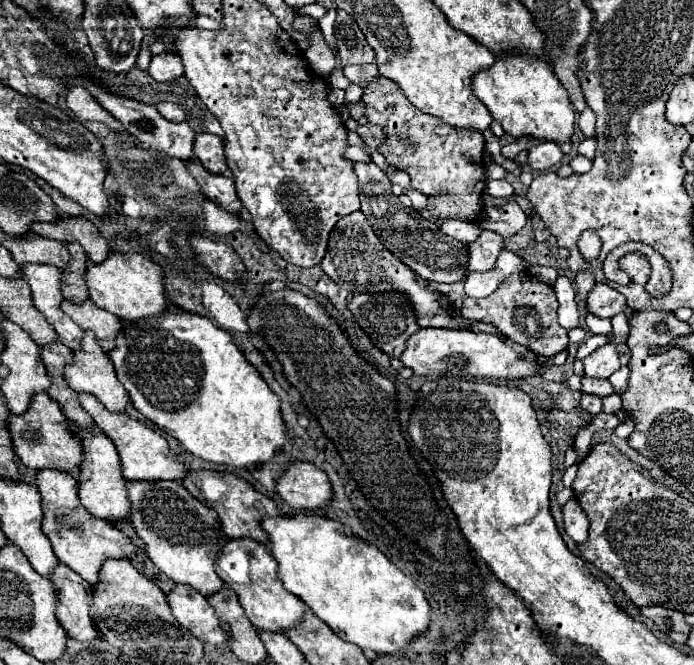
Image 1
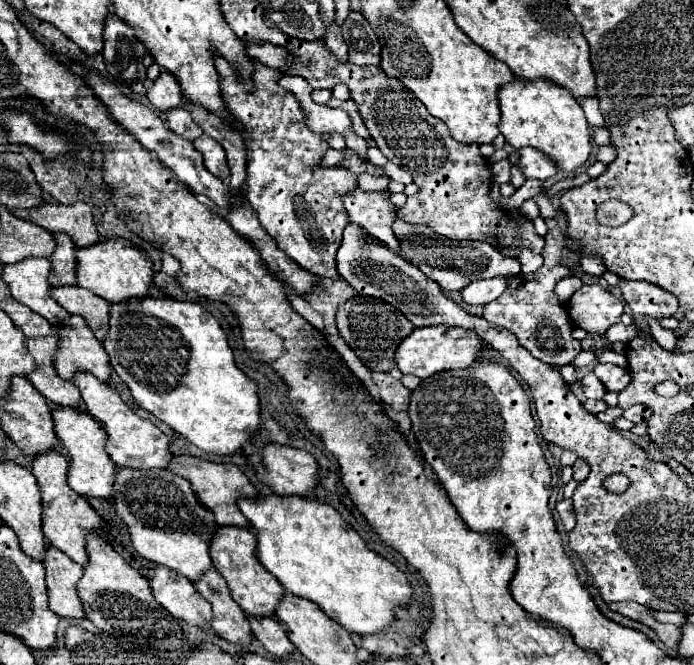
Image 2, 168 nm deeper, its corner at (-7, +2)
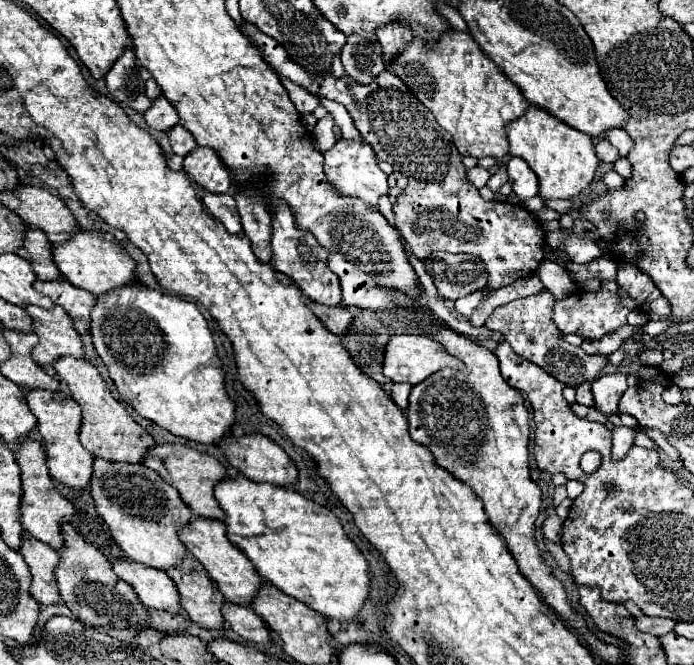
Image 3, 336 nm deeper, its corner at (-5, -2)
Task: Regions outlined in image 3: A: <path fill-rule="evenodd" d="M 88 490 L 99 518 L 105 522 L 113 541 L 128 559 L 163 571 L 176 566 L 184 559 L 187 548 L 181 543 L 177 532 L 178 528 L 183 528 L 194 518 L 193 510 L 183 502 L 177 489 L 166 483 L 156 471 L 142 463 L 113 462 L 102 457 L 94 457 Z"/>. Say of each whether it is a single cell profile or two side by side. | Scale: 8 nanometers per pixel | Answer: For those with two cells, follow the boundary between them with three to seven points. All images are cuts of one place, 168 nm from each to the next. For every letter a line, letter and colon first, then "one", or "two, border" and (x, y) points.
A: one

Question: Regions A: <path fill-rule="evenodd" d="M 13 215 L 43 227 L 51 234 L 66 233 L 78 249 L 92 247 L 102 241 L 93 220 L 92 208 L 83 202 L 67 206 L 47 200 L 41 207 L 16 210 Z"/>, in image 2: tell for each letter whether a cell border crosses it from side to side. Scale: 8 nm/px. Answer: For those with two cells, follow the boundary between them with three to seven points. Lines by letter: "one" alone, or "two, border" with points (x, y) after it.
A: one

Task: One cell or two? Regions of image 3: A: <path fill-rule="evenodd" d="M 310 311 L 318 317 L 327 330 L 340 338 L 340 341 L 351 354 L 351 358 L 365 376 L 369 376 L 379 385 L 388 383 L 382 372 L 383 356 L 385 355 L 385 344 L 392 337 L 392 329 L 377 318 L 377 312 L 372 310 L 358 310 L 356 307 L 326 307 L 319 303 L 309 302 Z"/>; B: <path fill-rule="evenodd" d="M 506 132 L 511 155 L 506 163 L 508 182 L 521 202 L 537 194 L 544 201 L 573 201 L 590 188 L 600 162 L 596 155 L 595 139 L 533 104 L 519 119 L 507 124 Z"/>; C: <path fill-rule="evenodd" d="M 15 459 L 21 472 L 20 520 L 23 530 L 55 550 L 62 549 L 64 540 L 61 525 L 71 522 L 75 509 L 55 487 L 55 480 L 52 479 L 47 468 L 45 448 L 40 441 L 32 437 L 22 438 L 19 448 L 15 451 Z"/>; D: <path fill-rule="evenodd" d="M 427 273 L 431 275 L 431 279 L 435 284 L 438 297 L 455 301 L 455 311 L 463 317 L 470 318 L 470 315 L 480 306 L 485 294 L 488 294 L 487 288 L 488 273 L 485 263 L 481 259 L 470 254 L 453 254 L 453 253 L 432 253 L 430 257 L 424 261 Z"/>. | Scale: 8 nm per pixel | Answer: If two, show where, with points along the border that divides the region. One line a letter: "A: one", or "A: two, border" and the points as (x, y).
A: two, border (358, 310), (348, 329), (339, 337)
B: two, border (511, 156), (520, 156), (528, 164), (537, 178), (538, 193)
C: one
D: two, border (486, 287), (472, 291), (454, 300)

